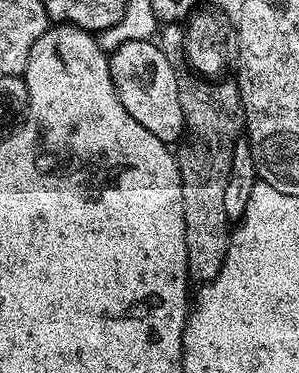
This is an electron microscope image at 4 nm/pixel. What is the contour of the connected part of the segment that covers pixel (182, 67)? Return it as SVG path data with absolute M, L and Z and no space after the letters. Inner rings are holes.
M166 25L161 28L160 46L162 52L164 57L168 57L168 61L178 78L178 96L180 97L184 128L182 152L179 150L176 158L182 178L182 192L184 193L184 237L188 249L188 275L193 282L195 279L198 285L205 285L211 283L218 276L228 253L232 223L224 213L224 189L227 188L229 173L232 170L234 146L244 135L246 114L242 111L242 98L238 92L237 82L213 83L210 79L201 79L200 76L190 72L190 63L186 60L187 39L187 32L181 26Z

